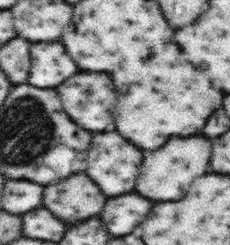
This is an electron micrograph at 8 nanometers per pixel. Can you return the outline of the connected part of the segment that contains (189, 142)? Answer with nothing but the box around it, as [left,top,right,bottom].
[135,136,211,202]

